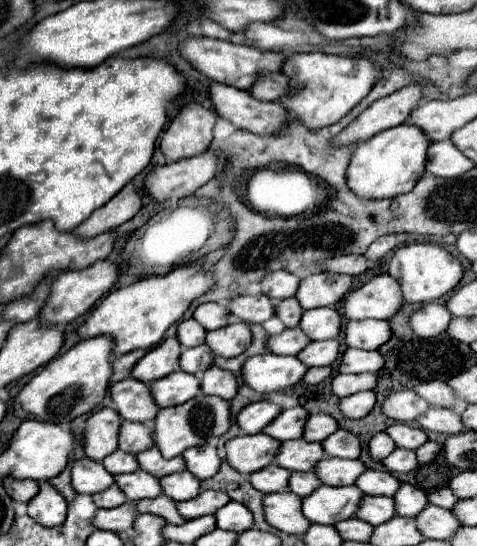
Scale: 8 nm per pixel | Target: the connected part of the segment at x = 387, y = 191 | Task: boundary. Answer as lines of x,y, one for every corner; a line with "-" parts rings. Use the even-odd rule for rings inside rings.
399,124
369,138
365,144
353,150
347,170
349,188
361,198
393,198
413,190
419,178
425,174
429,136
415,124

